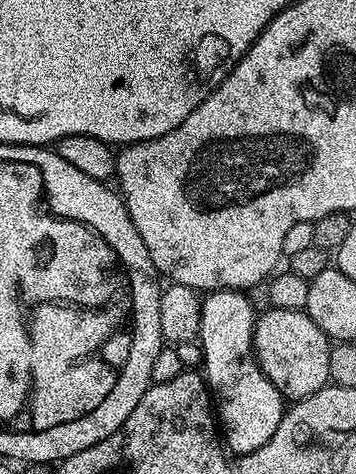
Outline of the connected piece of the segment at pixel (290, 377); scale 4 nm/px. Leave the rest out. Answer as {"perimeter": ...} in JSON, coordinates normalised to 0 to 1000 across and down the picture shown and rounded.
{"perimeter":[[[750,650],[742,662],[736,656],[716,673],[711,726],[733,785],[756,793],[756,802],[795,829],[798,842],[865,840],[930,806],[924,751],[933,724],[851,654]]]}

